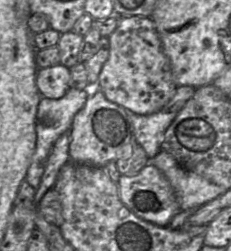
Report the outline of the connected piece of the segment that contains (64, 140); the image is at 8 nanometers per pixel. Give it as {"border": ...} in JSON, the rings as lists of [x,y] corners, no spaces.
{"border":[[[70,130],[69,132],[62,134],[54,144],[40,186],[36,191],[35,207],[48,190],[54,188],[60,169],[70,161],[69,145]]]}

